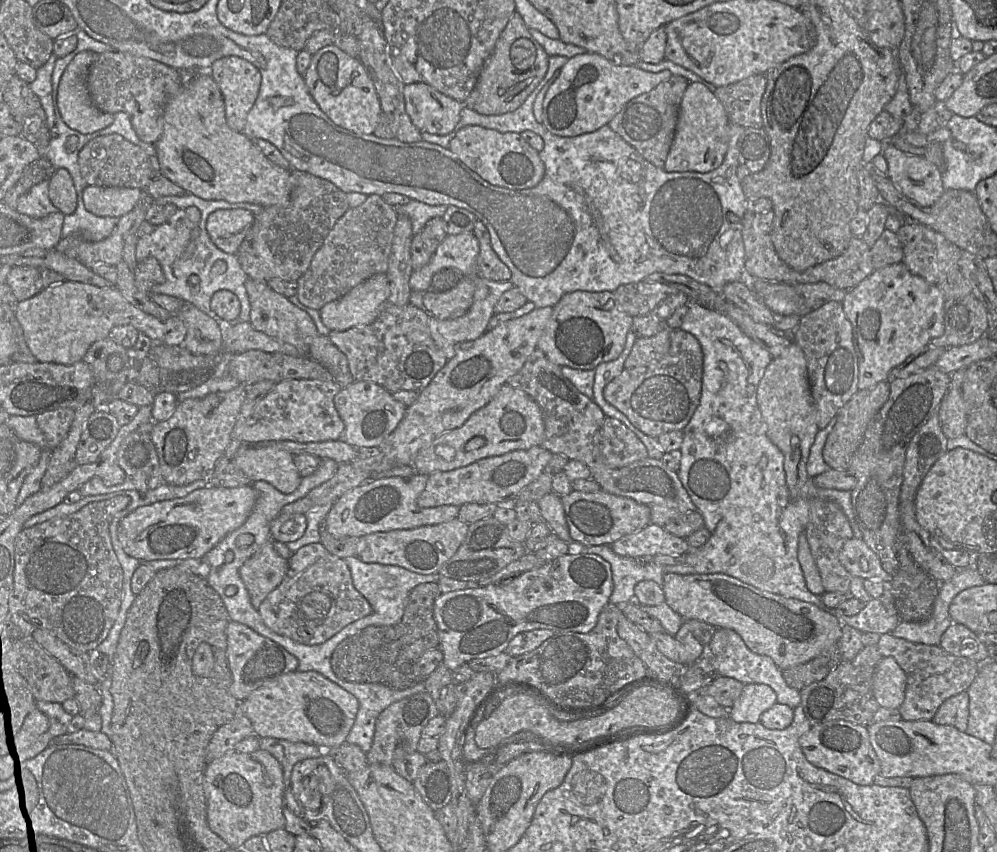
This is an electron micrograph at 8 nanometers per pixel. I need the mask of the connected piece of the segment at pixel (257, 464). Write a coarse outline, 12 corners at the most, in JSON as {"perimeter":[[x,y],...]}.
{"perimeter":[[239,448],[231,462],[252,482],[284,494],[302,480],[294,455]]}

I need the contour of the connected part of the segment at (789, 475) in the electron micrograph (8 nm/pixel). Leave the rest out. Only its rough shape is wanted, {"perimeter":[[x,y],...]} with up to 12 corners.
{"perimeter":[[792,343],[771,360],[757,403],[783,453],[789,496],[808,481],[819,430],[806,359]]}

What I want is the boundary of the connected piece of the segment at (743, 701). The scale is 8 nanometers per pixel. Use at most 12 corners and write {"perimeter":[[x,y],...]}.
{"perimeter":[[744,684],[728,710],[736,722],[758,723],[776,703],[765,684]]}

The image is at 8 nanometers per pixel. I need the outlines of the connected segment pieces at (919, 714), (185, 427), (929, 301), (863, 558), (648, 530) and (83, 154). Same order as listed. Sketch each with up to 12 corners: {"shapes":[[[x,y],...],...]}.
{"shapes":[[[882,634],[906,675],[904,721],[932,720],[967,691],[979,663]],[[246,387],[178,403],[151,438],[165,483],[210,476]],[[903,262],[847,291],[858,389],[944,333],[945,296]],[[859,538],[839,561],[853,576],[890,584],[892,576]],[[653,523],[610,546],[617,555],[649,559],[682,555],[686,539]],[[117,133],[79,151],[88,185],[146,189],[150,156]]]}

